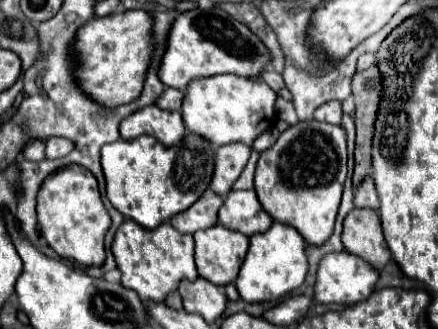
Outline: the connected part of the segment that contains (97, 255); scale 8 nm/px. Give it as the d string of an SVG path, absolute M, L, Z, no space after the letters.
M66 166L50 174L38 190L36 212L42 236L60 258L82 266L100 266L104 262L104 236L110 228L110 214L104 208L98 182L90 170L84 170L82 166Z

